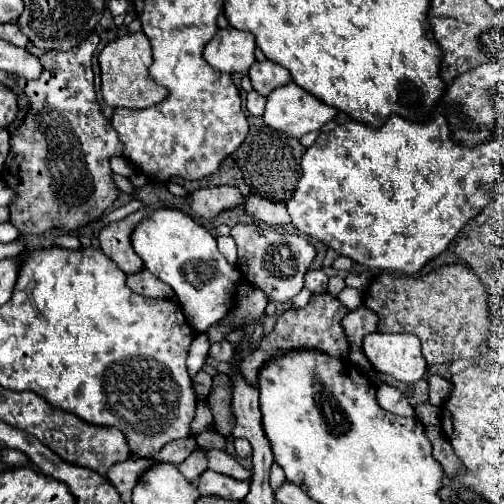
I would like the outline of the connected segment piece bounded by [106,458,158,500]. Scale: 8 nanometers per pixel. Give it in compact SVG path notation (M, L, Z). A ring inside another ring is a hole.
M130 458L130 460L124 460L122 464L114 464L106 476L114 484L122 500L128 500L128 496L132 494L132 488L138 484L140 474L152 468L152 464L158 464L158 460L154 458L134 458L132 460Z

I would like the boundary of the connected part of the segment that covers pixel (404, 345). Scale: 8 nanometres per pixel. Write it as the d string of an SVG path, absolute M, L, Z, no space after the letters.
M372 332L364 336L362 348L378 372L390 374L400 382L418 382L428 370L420 340L414 334Z

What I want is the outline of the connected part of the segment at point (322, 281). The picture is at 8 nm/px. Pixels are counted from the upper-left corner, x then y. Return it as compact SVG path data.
M308 270L308 272L306 272L306 278L304 278L304 286L306 286L312 294L326 292L328 276L326 276L322 270Z

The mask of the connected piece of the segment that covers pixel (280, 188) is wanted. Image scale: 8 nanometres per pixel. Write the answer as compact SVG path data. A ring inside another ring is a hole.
M248 116L248 122L250 122L250 132L244 144L232 154L232 158L240 166L244 180L254 194L260 194L272 202L288 202L302 176L300 158L306 152L306 148L296 138L266 126L262 118Z

